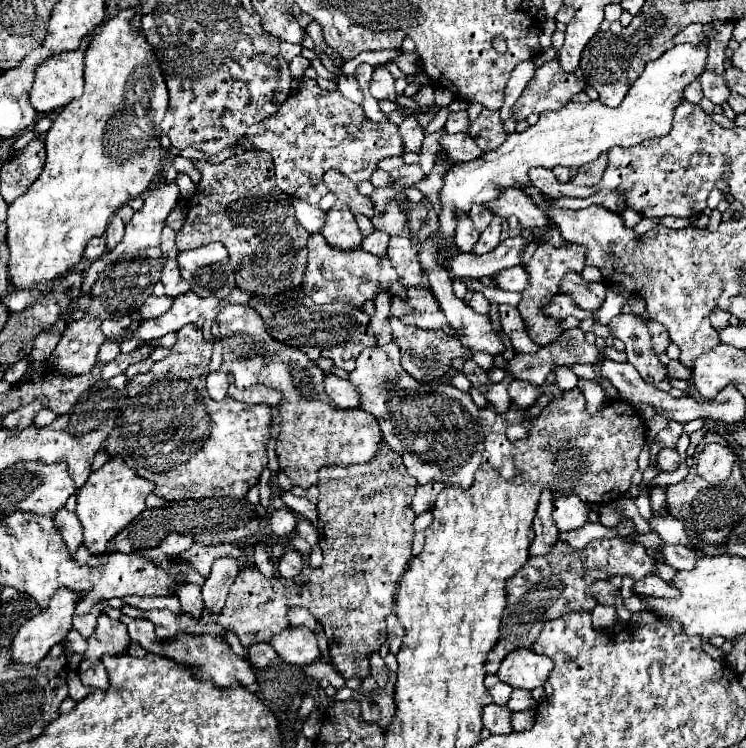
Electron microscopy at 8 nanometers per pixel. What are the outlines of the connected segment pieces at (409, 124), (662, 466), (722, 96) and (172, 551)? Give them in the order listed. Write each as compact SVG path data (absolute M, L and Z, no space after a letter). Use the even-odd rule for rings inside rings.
M408 116L400 124L400 136L402 136L404 152L418 152L422 146L422 140L424 140L424 130L420 128L420 124L416 122L414 116Z
M662 448L656 456L656 468L660 472L674 472L678 468L678 464L680 464L680 456L672 448Z
M704 72L700 76L700 82L702 82L704 96L710 98L714 104L722 104L730 94L730 90L724 84L724 76L718 76L718 74L712 74L712 72Z
M168 534L160 544L158 548L168 554L168 556L178 556L180 552L188 550L192 546L192 538L190 536L182 536L182 534Z

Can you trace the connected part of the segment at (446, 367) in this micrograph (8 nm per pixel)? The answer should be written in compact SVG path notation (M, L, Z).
M390 316L388 324L392 328L392 342L398 344L402 352L402 368L414 376L418 382L448 382L454 370L450 368L452 358L470 358L472 350L466 350L458 342L458 338L442 332L442 330L422 330L416 326L408 326L402 320Z

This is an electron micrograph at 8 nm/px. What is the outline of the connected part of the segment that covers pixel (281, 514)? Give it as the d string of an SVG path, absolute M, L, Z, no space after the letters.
M282 508L282 510L276 510L274 514L272 514L272 532L278 536L278 538L284 538L284 536L290 536L292 532L294 532L294 528L296 528L296 518L286 510L286 508Z

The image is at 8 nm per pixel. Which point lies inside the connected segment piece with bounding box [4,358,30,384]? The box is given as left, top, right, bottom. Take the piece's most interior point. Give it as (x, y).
(14, 373)

